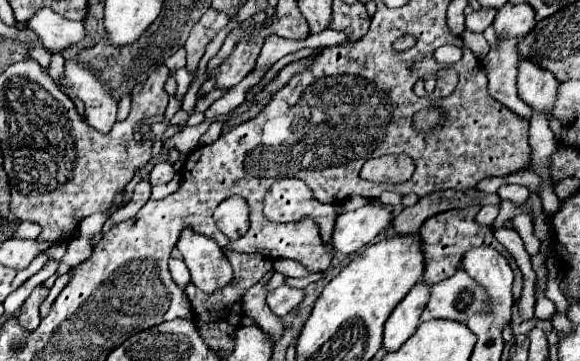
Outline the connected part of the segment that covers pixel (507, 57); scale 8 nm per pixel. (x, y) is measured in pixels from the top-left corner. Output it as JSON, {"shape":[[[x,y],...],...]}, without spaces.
{"shape":[[[500,39],[498,49],[492,49],[484,59],[482,67],[488,75],[488,93],[500,101],[502,105],[510,107],[510,111],[518,113],[518,117],[532,117],[532,109],[518,97],[516,91],[516,77],[518,77],[518,53],[516,53],[518,39]]]}

